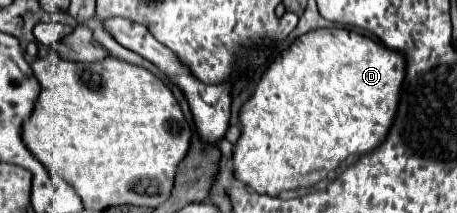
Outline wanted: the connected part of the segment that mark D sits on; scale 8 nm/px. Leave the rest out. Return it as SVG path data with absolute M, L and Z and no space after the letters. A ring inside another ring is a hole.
M331 27L331 29L315 29L315 31L309 31L309 33L301 35L301 37L297 37L287 49L283 49L267 65L267 69L261 75L261 81L257 83L255 93L239 109L241 135L239 135L237 143L233 145L233 175L235 175L235 179L245 183L247 187L255 189L257 193L267 193L267 195L273 195L273 197L279 195L281 191L295 191L295 189L315 191L317 183L325 181L327 175L331 171L335 171L341 165L341 161L345 161L349 155L353 155L353 153L357 153L357 155L369 153L377 145L381 145L381 141L385 141L387 131L389 131L389 127L393 123L393 117L395 117L395 109L397 109L399 89L401 89L401 83L403 83L403 77L405 77L405 59L401 57L401 53L395 53L395 51L383 47L383 45L377 45L369 37L359 35L355 31Z

